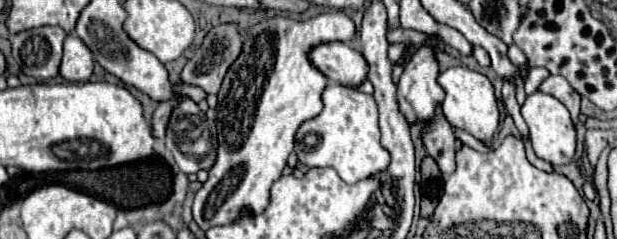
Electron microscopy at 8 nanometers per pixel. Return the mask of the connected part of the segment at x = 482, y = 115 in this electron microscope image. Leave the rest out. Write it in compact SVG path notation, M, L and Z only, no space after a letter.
M456 66L456 68L448 68L448 70L440 72L438 84L446 92L442 112L444 112L444 118L450 122L450 126L466 130L468 134L472 134L474 138L478 138L482 142L492 140L492 136L498 128L500 112L498 112L498 100L496 100L490 80L484 74L474 72L466 66Z

